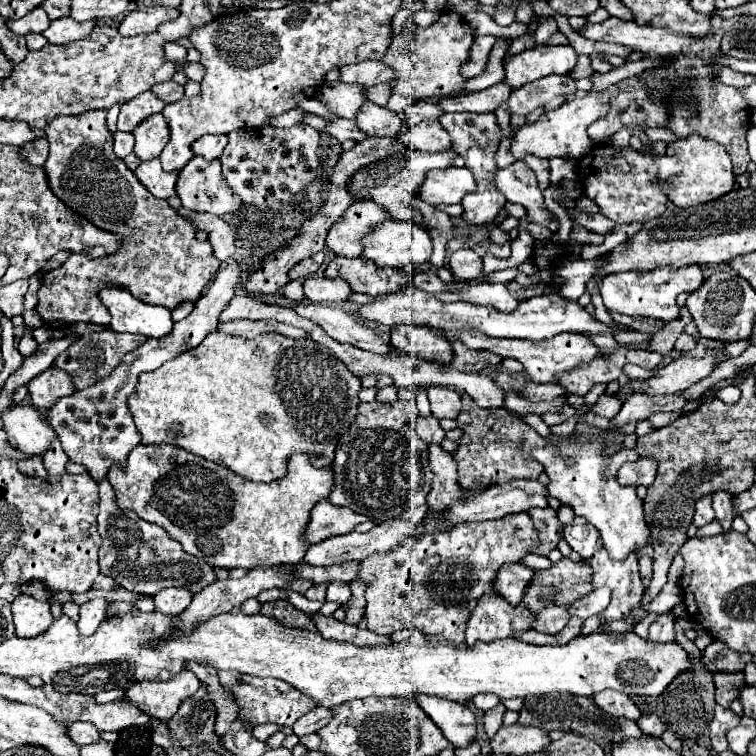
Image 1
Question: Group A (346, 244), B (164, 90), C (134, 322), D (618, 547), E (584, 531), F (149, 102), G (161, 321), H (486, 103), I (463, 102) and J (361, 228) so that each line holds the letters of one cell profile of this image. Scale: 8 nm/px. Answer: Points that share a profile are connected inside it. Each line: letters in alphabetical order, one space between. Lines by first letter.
A J
B
C G
D
E
F
H I

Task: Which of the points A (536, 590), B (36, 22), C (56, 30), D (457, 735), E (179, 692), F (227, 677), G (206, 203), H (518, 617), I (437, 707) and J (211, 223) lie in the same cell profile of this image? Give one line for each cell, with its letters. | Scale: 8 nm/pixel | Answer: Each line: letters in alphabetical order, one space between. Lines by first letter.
A
B
C
D I
E
F
G
H
J

